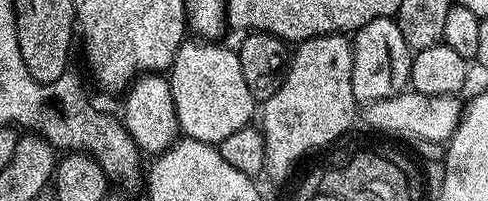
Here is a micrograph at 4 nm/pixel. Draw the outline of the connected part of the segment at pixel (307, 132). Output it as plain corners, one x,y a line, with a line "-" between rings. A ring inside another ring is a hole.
328,33
322,37
312,37
300,42
292,50
285,78
281,80
279,91
271,95
259,109
259,128
265,134
265,169
281,177
304,153
321,149
341,137
359,117
359,102
351,91
351,67
353,66
353,46
348,36

